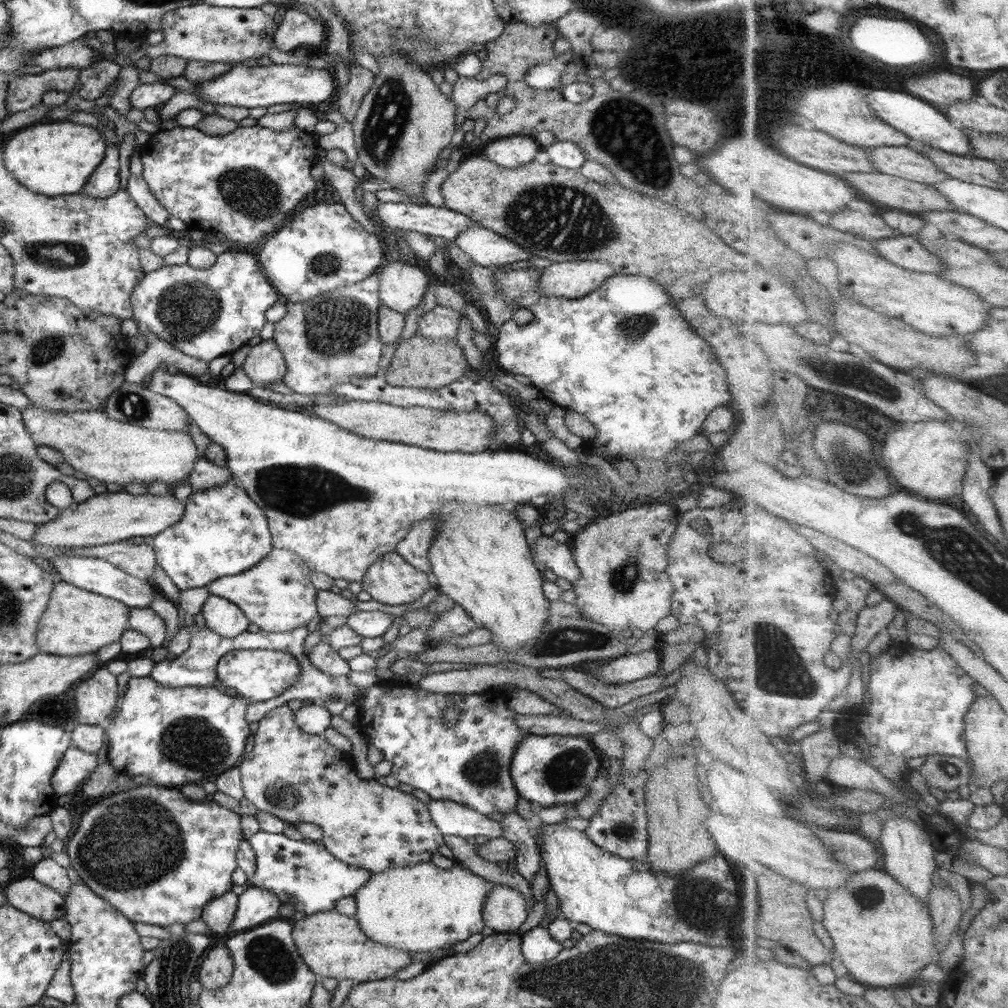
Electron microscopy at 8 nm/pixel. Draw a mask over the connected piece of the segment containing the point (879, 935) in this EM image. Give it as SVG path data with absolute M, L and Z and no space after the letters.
M886 870L858 871L845 885L830 890L824 901L824 910L823 923L836 942L836 952L848 966L852 978L866 987L895 989L895 984L906 984L912 978L920 982L922 969L931 963L938 965L944 952L936 943L936 925L930 906L921 902L909 888L900 884Z

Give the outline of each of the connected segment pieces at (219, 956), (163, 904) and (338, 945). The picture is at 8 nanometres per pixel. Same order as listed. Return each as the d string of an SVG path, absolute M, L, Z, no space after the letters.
M216 946L207 950L198 966L198 980L205 990L218 990L231 981L234 961L226 946Z
M153 783L134 785L126 791L107 793L100 803L87 809L64 851L83 883L133 924L143 923L156 928L168 928L177 923L186 926L201 918L203 908L212 899L233 887L236 853L244 840L240 819L241 815L210 798L192 801L184 797L180 788Z
M335 908L329 911L317 912L313 915L305 915L302 920L292 921L292 937L302 961L318 978L335 978L344 980L350 978L355 983L365 983L373 980L382 980L394 977L394 974L406 966L412 964L414 953L400 948L388 948L382 944L368 939L358 925L355 917L340 914Z

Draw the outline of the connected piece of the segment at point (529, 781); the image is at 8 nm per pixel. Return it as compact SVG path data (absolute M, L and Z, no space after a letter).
M530 734L518 743L510 761L510 772L517 794L543 807L576 803L589 794L589 784L599 773L602 756L589 738L538 736Z

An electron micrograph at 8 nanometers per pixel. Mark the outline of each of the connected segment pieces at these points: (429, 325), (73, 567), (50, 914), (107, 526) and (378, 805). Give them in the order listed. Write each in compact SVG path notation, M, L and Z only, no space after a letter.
M436 305L432 310L423 313L418 321L418 334L430 340L455 338L460 326L461 314L443 305Z
M60 555L47 558L47 560L59 574L60 581L118 600L131 608L147 607L149 602L154 600L154 594L157 593L148 581L140 580L102 559L80 555Z
M14 878L2 890L8 904L34 918L48 923L64 919L65 897L35 878Z
M106 491L92 496L85 503L73 502L72 506L62 510L58 518L38 525L31 542L54 548L76 548L127 541L134 536L153 537L182 520L184 512L185 503L177 500L173 492L168 496L153 496L150 493L133 496L127 491Z
M286 704L270 710L259 720L260 728L253 736L255 741L252 751L237 765L246 800L250 800L258 811L273 814L288 824L316 824L323 830L323 847L338 860L354 868L365 868L372 874L378 874L389 868L430 862L444 844L444 837L434 824L427 805L413 794L402 792L396 787L358 777L348 753L326 741L324 734L302 733L294 723L294 715L295 711Z

